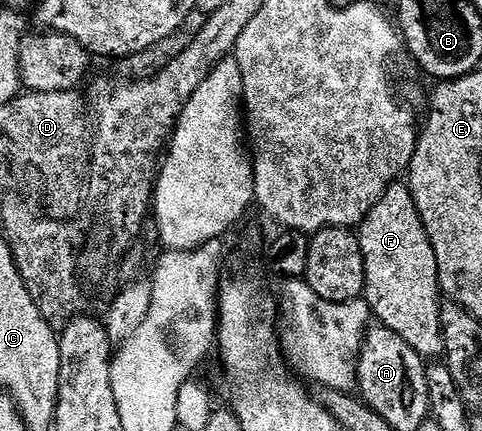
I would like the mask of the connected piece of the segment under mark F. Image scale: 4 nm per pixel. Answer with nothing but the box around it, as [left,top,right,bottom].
[357,184,444,359]

